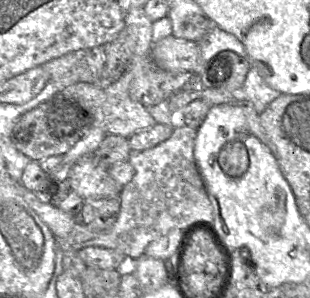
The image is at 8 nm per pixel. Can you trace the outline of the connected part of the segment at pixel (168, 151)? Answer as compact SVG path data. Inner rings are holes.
M187 126L176 127L171 136L157 146L144 151L131 151L129 162L135 169L132 180L122 187L120 192L120 212L114 225L104 231L95 231L78 221L70 233L57 238L60 251L79 251L95 246L120 251L130 259L140 258L148 245L166 235L172 229L181 229L195 220L213 221L213 207L205 189L194 158L194 145L197 129Z

